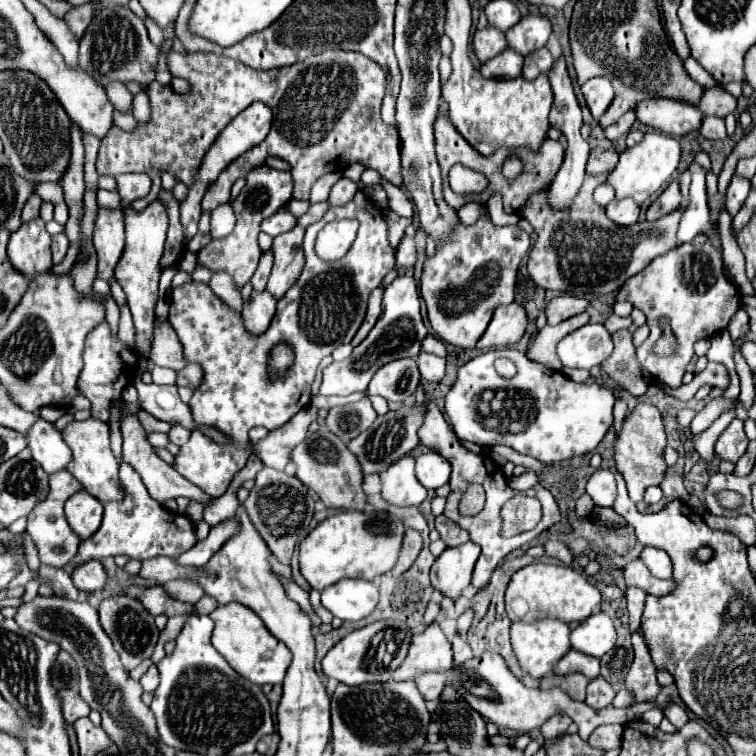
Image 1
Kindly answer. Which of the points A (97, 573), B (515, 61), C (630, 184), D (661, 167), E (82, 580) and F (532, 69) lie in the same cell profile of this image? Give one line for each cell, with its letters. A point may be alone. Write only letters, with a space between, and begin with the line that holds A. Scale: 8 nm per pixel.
A E
B
C D
F

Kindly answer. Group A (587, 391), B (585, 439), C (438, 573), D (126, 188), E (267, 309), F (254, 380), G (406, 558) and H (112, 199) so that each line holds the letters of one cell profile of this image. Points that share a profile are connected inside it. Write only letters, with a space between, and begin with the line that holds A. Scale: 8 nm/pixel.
A B
C
D
E
F
G
H

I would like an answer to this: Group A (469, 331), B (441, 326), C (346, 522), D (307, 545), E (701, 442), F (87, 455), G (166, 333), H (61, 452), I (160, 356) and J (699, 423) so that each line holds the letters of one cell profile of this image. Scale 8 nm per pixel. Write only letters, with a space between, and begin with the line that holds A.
A B
C D
E
F
G I
H
J

